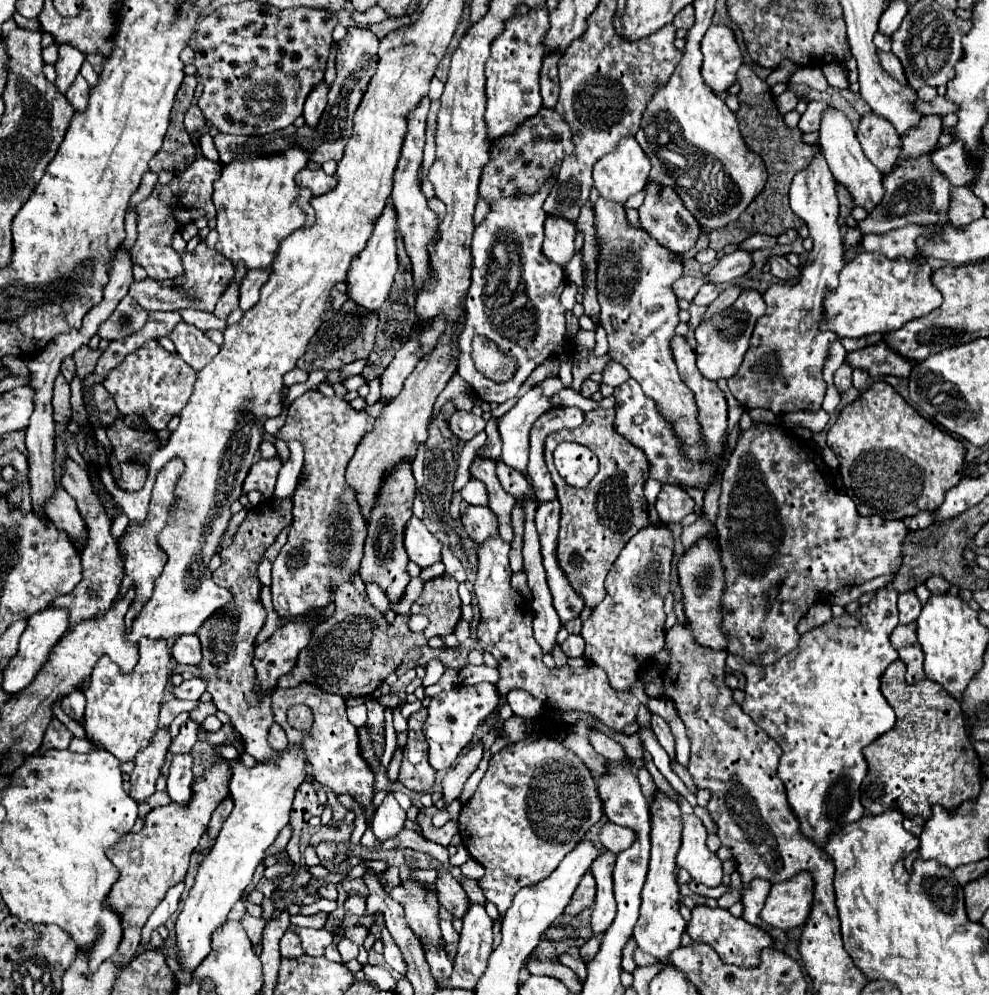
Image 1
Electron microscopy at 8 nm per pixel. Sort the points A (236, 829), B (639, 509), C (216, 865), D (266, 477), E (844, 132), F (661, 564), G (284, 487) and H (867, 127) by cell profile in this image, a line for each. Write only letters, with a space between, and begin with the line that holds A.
A C
B
D
E
F
G
H

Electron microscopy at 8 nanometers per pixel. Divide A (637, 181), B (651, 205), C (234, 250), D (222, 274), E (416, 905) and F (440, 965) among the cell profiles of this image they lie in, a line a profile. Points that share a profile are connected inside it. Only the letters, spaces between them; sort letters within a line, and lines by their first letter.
A
B
C
D
E F

